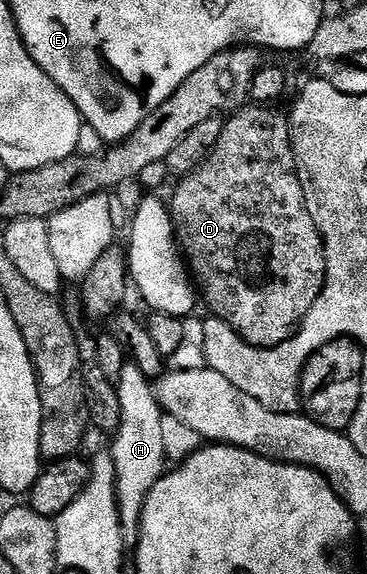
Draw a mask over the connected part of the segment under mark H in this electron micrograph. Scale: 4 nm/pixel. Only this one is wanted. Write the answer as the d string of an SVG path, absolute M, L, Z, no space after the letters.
M127 361L120 377L116 380L120 403L120 423L113 436L114 448L108 454L116 465L116 493L118 494L118 516L122 522L122 540L127 548L138 545L138 530L142 520L144 501L164 474L168 460L164 453L164 440L160 421L163 410L158 406L158 397L151 376Z

